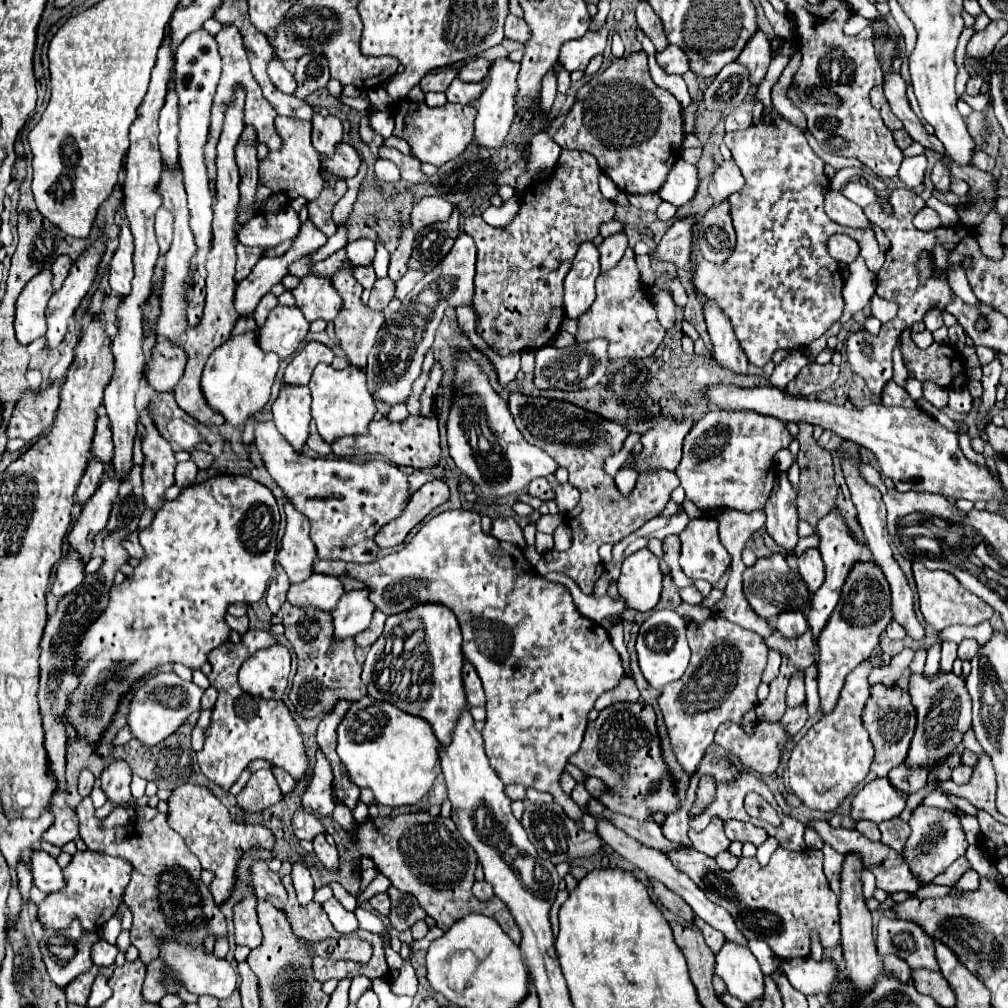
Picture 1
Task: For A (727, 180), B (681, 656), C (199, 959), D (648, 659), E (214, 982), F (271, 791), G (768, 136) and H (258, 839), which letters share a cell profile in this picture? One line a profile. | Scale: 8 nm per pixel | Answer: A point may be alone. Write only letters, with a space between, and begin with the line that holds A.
A
B D
C E
F
G
H

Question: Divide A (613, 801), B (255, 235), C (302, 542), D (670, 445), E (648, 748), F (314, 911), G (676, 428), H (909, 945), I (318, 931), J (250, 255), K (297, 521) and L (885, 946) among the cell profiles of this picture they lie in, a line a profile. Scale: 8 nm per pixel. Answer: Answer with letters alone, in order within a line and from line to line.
A E
B
C K
D G
F I
H L
J

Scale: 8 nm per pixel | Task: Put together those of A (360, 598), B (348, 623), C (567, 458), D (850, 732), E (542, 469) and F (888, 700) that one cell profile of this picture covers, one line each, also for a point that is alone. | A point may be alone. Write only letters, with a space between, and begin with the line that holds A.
A B
C
D
E
F

